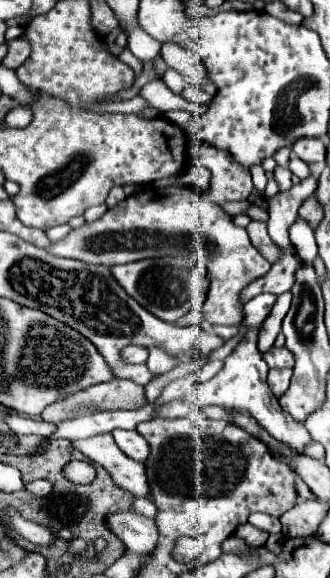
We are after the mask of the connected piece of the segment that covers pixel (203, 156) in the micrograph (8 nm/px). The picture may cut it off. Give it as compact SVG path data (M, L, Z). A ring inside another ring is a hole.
M201 141L190 145L188 162L190 166L204 165L212 171L212 183L206 193L200 195L200 191L192 187L146 187L136 195L126 197L114 209L108 209L98 221L72 229L64 241L54 243L48 251L56 257L70 257L84 263L104 263L108 267L150 259L154 253L156 257L170 253L186 255L186 251L200 253L212 283L204 303L204 319L208 323L240 327L244 321L240 291L254 279L266 275L272 265L256 251L256 247L252 247L246 229L236 227L230 221L218 201L248 197L252 191L252 177L250 171L244 171L244 167L236 167L236 163L232 163L232 155L228 155L228 151L208 147L208 143Z

